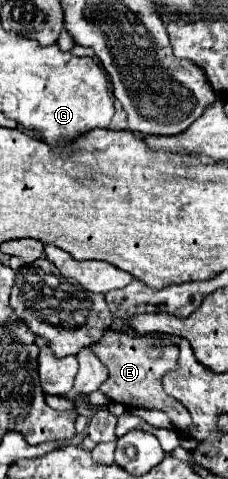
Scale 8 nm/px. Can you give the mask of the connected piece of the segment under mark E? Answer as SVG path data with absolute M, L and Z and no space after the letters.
M106 330L104 338L100 342L90 344L94 354L100 358L100 362L108 368L108 380L100 386L100 390L112 400L120 402L128 408L148 408L148 410L162 410L172 420L176 432L180 436L188 434L188 428L192 426L190 412L184 408L184 404L176 402L176 398L168 396L162 388L162 368L164 374L176 368L180 350L174 346L168 338L152 338L152 336L134 336L122 330Z

